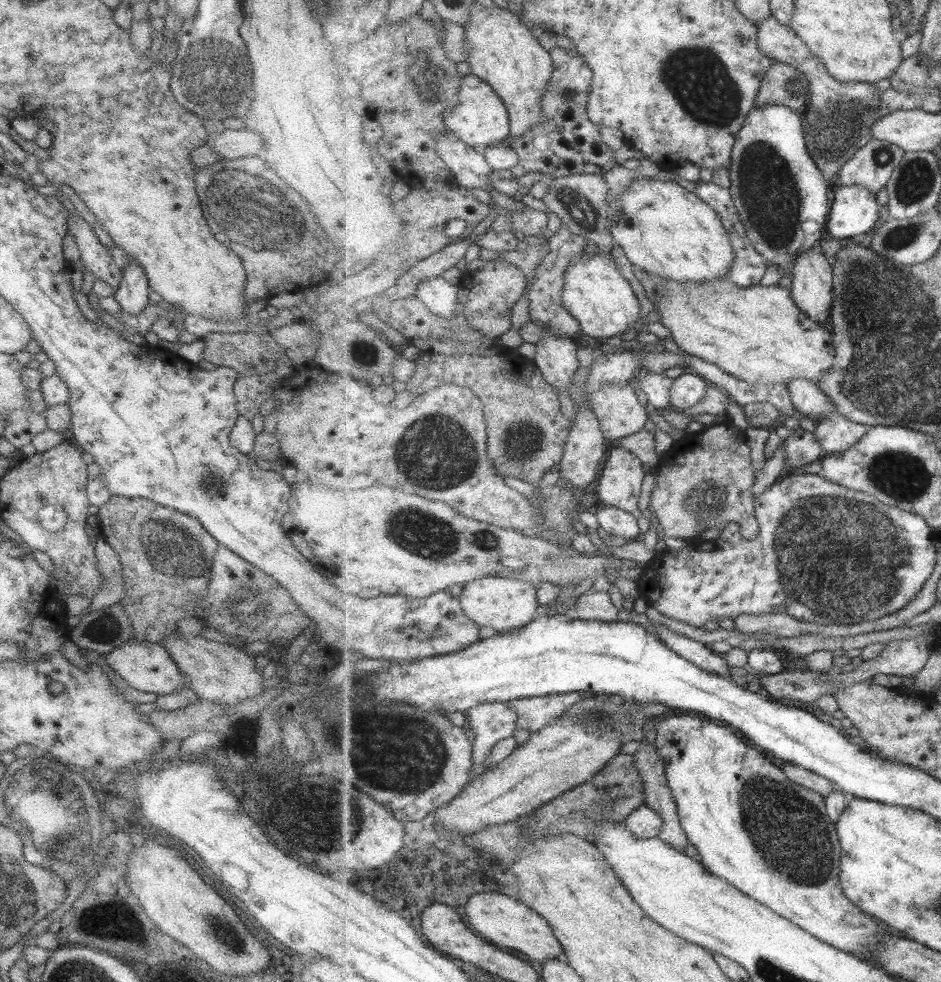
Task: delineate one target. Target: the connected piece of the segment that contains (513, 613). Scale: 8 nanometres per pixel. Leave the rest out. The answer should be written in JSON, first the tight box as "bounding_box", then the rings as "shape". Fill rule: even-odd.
{"bounding_box":[459,577,542,633],"shape":[[[487,577],[468,582],[459,596],[464,613],[479,626],[491,626],[499,633],[527,626],[537,618],[542,607],[538,601],[536,586],[526,580],[503,577]]]}

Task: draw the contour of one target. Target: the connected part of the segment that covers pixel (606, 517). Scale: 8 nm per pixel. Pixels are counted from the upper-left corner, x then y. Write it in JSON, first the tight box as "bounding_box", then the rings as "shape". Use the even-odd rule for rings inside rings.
{"bounding_box":[595,503,639,542],"shape":[[[597,503],[595,515],[598,524],[612,537],[624,537],[629,542],[639,539],[639,522],[626,510],[617,507],[607,507]]]}

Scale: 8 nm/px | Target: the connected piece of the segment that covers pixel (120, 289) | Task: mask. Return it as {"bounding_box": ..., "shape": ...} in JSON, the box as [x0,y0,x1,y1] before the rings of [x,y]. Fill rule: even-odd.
{"bounding_box":[113,260,150,314],"shape":[[[128,260],[113,298],[118,302],[120,311],[139,314],[150,303],[147,298],[150,290],[143,269],[136,262]]]}

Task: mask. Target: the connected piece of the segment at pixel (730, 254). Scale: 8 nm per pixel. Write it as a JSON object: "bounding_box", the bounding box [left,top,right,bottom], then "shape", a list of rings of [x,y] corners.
{"bounding_box":[610,177,736,283],"shape":[[[662,177],[633,179],[620,194],[622,213],[614,218],[610,226],[615,242],[624,251],[633,267],[672,281],[709,283],[713,279],[725,279],[736,259],[732,239],[724,227],[719,213],[695,191],[689,192],[675,181]]]}

